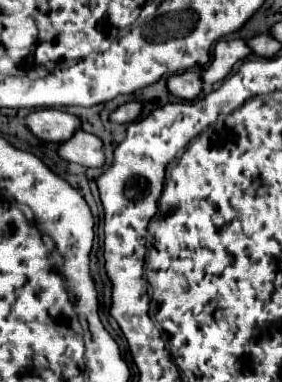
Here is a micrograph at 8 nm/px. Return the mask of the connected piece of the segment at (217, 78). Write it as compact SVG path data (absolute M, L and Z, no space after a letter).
M221 40L213 50L211 64L201 74L203 82L205 84L221 82L233 68L233 64L239 60L245 60L249 54L251 50L245 44L245 40Z

